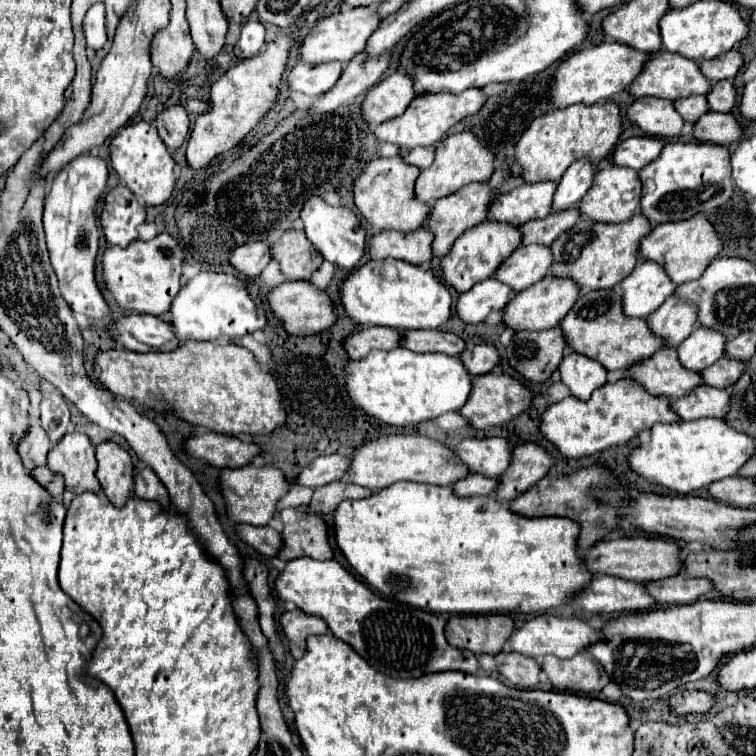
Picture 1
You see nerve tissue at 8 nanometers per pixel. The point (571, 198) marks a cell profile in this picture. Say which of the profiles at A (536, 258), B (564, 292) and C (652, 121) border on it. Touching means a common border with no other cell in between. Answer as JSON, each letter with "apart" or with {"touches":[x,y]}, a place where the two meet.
{"A":"apart","B":"apart","C":"apart"}

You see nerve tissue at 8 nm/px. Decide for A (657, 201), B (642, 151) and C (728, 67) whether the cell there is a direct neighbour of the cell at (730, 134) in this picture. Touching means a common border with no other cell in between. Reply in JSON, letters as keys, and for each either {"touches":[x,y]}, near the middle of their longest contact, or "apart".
{"A":{"touches":[708,143]},"B":"apart","C":"apart"}

